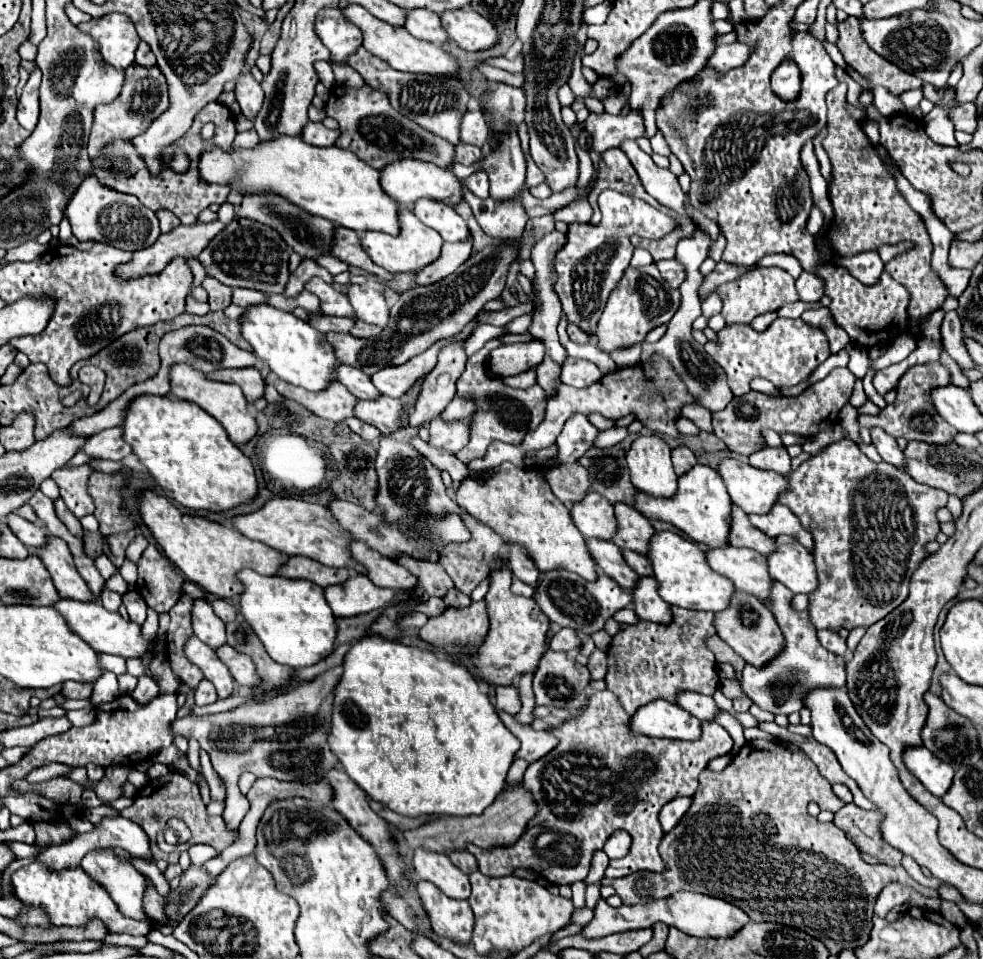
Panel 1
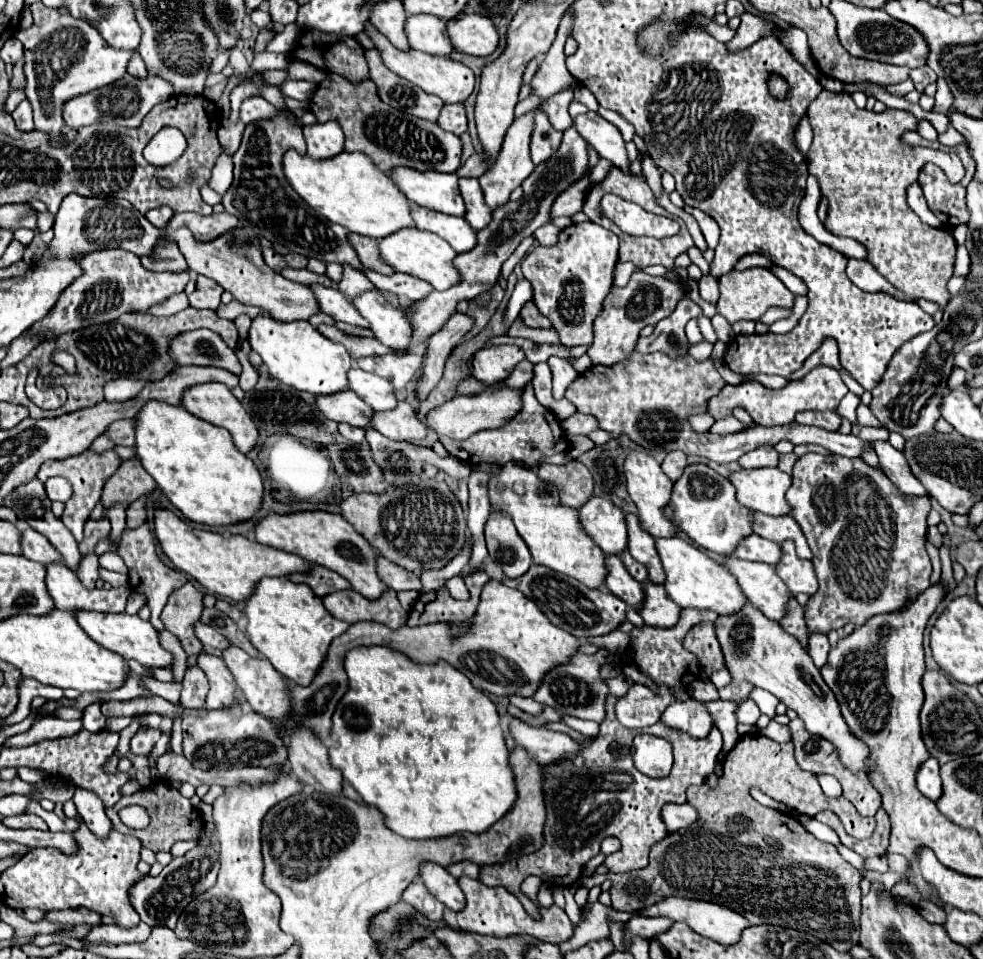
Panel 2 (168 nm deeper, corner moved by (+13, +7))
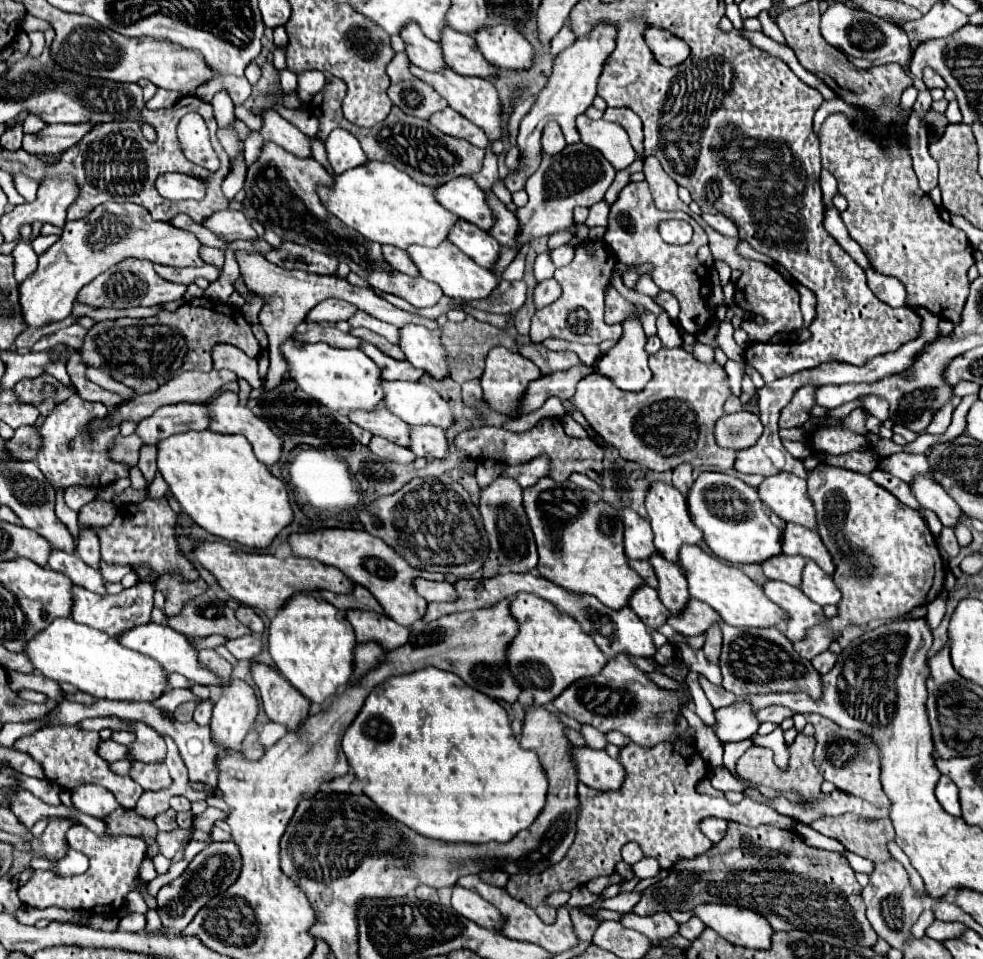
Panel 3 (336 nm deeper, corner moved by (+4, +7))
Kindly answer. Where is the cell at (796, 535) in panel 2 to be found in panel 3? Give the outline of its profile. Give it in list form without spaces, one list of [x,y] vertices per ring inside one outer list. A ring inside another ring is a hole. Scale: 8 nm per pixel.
[[[786,523],[784,535],[782,535],[782,551],[786,555],[810,557],[828,575],[834,573],[832,557],[826,551],[824,543],[820,541],[820,535],[814,529],[808,529],[808,527],[802,527],[802,525],[796,525],[796,523]]]

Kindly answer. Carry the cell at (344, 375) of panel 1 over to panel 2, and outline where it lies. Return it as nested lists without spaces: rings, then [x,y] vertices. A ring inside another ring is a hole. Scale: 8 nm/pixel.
[[[355,367],[349,371],[349,387],[355,391],[367,405],[371,405],[375,411],[389,411],[397,407],[397,393],[389,381],[383,377],[365,373],[363,369]]]

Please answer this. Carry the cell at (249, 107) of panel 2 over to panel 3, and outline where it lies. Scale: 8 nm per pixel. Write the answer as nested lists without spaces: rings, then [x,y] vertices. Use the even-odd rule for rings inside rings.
[[[266,109],[260,117],[262,117],[260,135],[264,137],[264,141],[274,141],[284,149],[290,149],[290,153],[298,153],[298,157],[310,155],[308,137],[296,125],[286,121],[278,111]]]

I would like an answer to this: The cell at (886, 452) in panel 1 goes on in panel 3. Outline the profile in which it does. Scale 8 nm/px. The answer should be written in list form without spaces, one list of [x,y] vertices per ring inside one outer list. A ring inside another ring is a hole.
[[[914,475],[910,489],[912,489],[914,497],[918,499],[918,503],[922,505],[922,509],[934,511],[940,517],[942,525],[954,527],[958,523],[960,509],[954,503],[954,499],[944,491],[942,485],[938,485],[936,481],[932,481],[926,475]]]

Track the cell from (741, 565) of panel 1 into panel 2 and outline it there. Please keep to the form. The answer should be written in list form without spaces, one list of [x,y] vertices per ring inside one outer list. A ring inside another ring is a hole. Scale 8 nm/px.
[[[727,557],[727,569],[735,575],[749,603],[753,603],[765,617],[777,623],[785,617],[785,601],[795,595],[787,589],[781,577],[777,577],[771,565]]]

